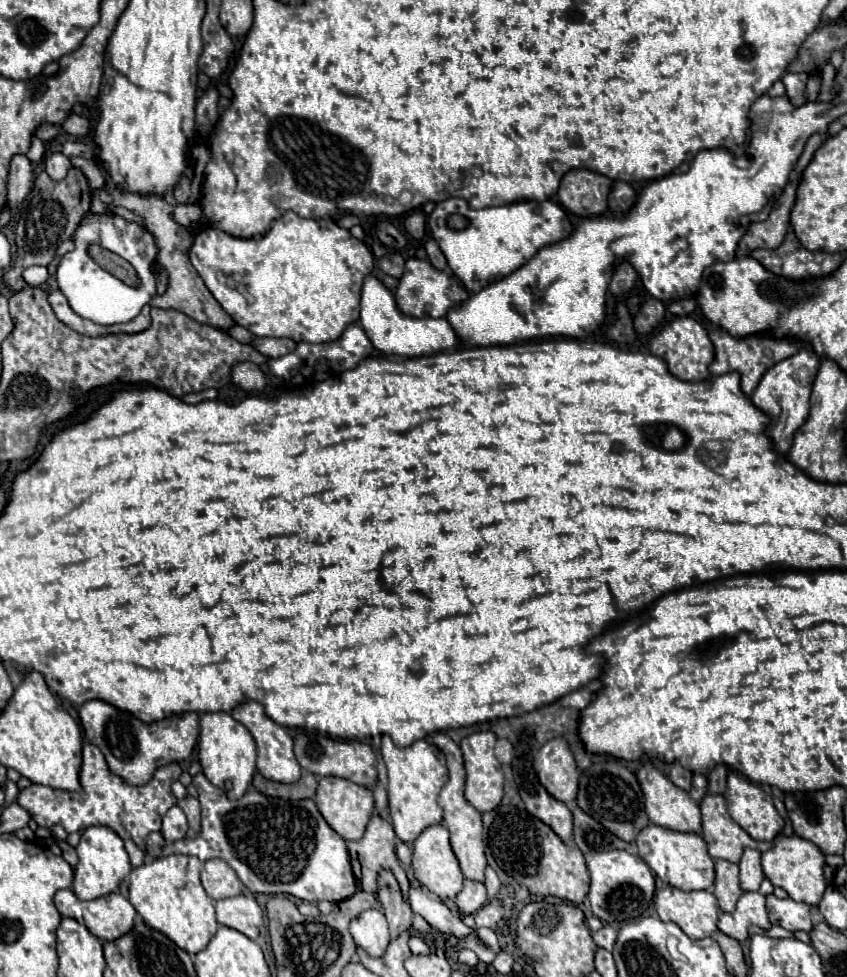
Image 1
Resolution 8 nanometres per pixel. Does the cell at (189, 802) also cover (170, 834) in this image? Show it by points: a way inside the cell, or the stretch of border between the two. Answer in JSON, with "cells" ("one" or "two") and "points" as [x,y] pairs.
{"cells":"two","points":[[176,805],[179,805],[182,808],[182,811],[184,811],[184,813],[186,814],[188,820],[189,829],[186,837]]}

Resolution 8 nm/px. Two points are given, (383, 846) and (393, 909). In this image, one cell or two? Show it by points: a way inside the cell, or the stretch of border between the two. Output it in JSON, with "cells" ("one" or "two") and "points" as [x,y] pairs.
{"cells":"two","points":[[375,894],[375,892],[378,890],[377,874],[380,872],[380,869],[387,869],[390,870],[396,876],[404,900],[408,903]]}

